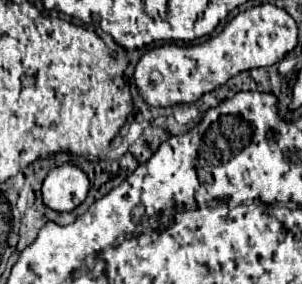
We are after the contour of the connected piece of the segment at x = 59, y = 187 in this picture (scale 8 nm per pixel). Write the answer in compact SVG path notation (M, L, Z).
M64 164L50 170L46 176L42 184L42 202L56 212L72 212L84 202L88 190L88 176L80 168Z

